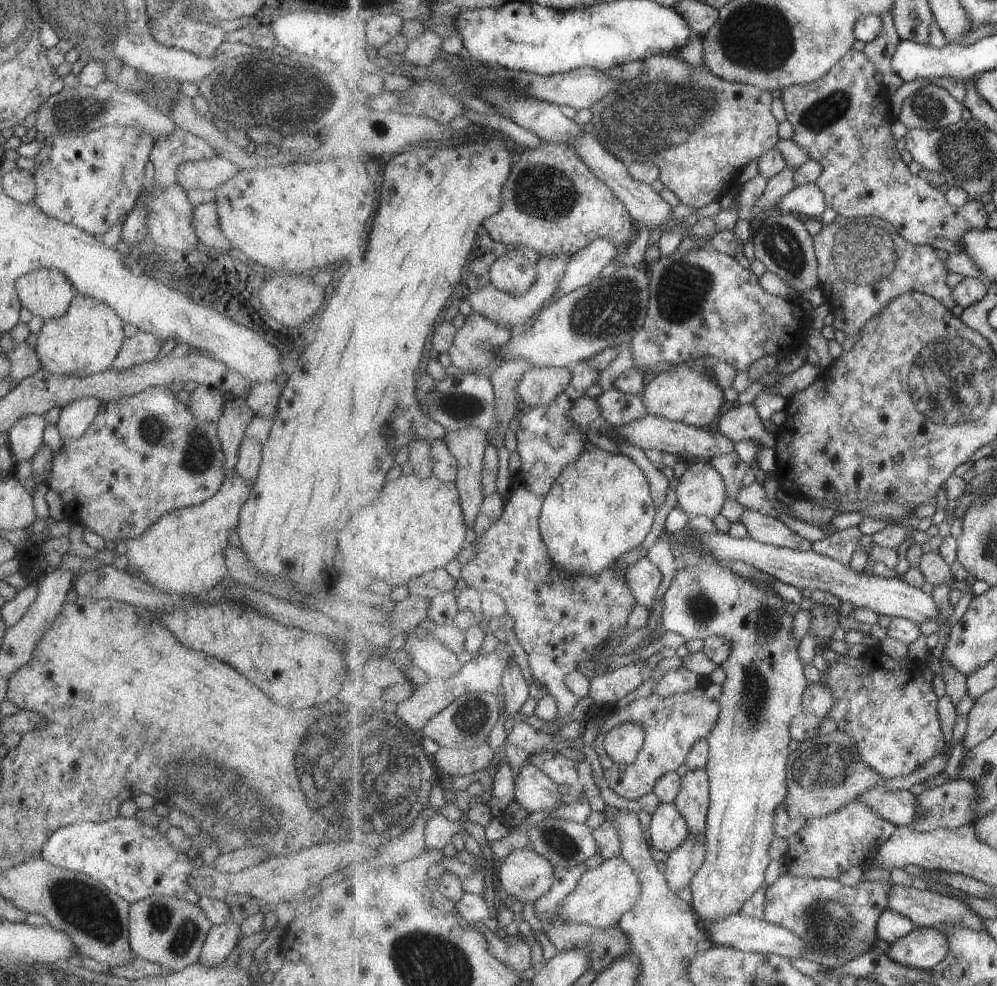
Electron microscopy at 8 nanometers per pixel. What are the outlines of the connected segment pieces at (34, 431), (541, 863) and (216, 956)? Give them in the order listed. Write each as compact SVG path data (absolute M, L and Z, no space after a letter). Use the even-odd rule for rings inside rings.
M29 414L20 417L9 428L9 448L15 462L32 459L43 443L46 425L44 415Z
M533 847L516 849L504 859L500 874L500 884L503 894L521 900L522 902L534 902L535 904L547 894L552 892L557 876L555 864L544 855L541 855Z
M233 920L223 925L213 925L201 948L199 962L204 967L217 967L224 964L241 936L241 928Z

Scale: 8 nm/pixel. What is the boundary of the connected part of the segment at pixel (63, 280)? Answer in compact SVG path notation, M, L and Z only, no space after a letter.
M49 268L19 276L16 290L22 306L44 320L64 316L76 294L64 273Z

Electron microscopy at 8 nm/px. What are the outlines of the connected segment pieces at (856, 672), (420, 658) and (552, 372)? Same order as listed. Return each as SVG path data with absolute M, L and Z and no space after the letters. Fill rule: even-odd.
M878 646L869 648L861 657L853 657L848 654L840 655L833 663L830 664L829 669L823 672L825 673L825 677L822 677L822 682L833 690L836 699L835 707L828 713L828 717L833 718L837 722L840 730L846 731L848 735L853 735L863 753L864 760L887 779L910 776L921 766L924 766L930 759L933 759L942 751L946 750L949 746L943 722L940 718L940 696L936 694L936 688L934 688L932 681L928 682L928 680L924 678L923 668L927 663L928 662L924 662L922 660L913 659L911 656L907 656L903 659L894 659L890 656L890 654L884 652L881 646Z
M434 634L427 638L407 636L405 650L414 654L417 666L424 668L432 679L451 679L460 674L465 665L458 658L458 653L450 650Z
M534 367L519 386L523 407L551 405L568 390L573 378L571 367Z

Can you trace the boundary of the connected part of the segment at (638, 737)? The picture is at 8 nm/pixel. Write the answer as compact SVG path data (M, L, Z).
M625 722L618 725L606 736L604 746L614 761L630 764L638 758L646 734L642 725Z

